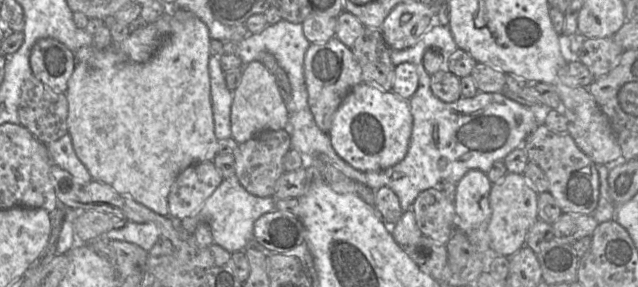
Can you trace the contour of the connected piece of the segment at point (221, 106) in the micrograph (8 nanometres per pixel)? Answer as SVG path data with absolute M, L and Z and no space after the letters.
M219 56L209 59L210 97L214 119L214 133L217 140L232 137L231 106L233 92L227 88L225 73L220 64Z

